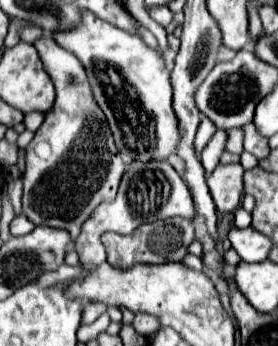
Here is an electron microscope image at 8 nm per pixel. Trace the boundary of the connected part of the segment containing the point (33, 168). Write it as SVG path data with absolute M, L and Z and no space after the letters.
M41 36L35 42L35 48L39 50L41 62L49 74L49 78L55 84L57 100L51 112L45 116L41 128L35 132L35 138L25 148L27 152L27 168L23 174L23 212L33 224L45 224L55 226L71 232L71 238L75 240L81 232L83 222L91 216L91 212L107 200L113 200L119 188L119 180L125 172L125 162L121 160L121 154L113 142L113 134L109 130L109 124L101 112L101 108L95 104L87 74L83 64L79 64L77 56L69 50L61 48L51 40L51 36Z

